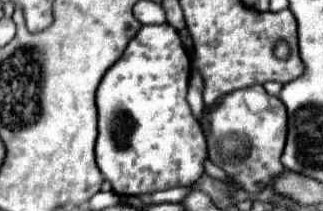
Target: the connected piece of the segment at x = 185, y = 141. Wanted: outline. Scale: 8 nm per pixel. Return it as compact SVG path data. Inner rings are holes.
M164 23L161 25L143 25L137 35L131 39L124 51L124 55L116 61L114 67L110 67L110 71L104 75L98 93L96 93L96 105L98 105L98 141L96 141L96 163L102 171L102 175L112 183L112 189L116 195L144 195L144 193L154 193L154 191L164 191L170 187L180 187L180 185L194 185L200 175L204 173L204 159L206 159L206 137L204 131L200 127L200 123L194 119L190 105L186 101L186 91L188 91L188 77L190 77L190 55L188 49L184 49L178 31Z

